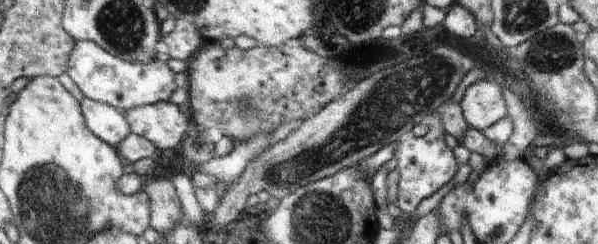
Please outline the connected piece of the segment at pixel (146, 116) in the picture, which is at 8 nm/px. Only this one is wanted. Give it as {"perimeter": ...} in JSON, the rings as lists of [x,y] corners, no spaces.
{"perimeter":[[[157,102],[123,112],[130,131],[148,139],[166,154],[182,143],[192,121],[172,102]]]}

